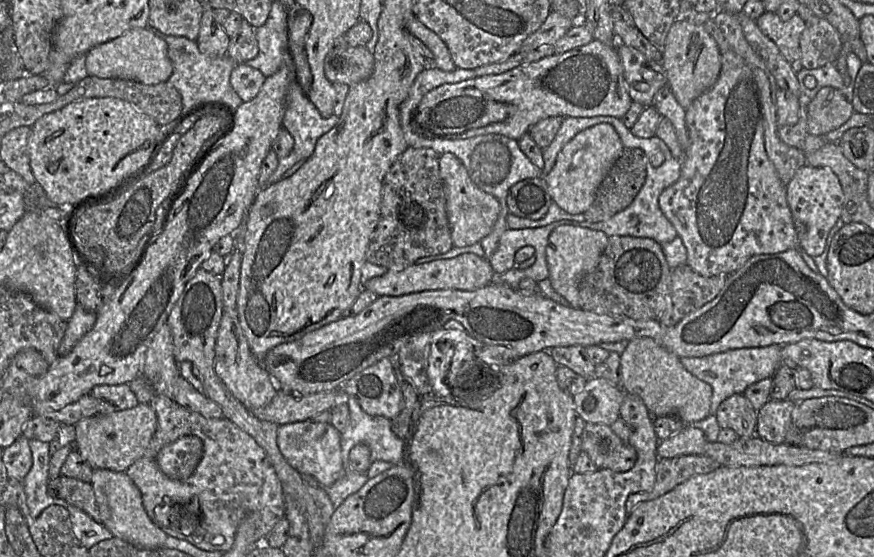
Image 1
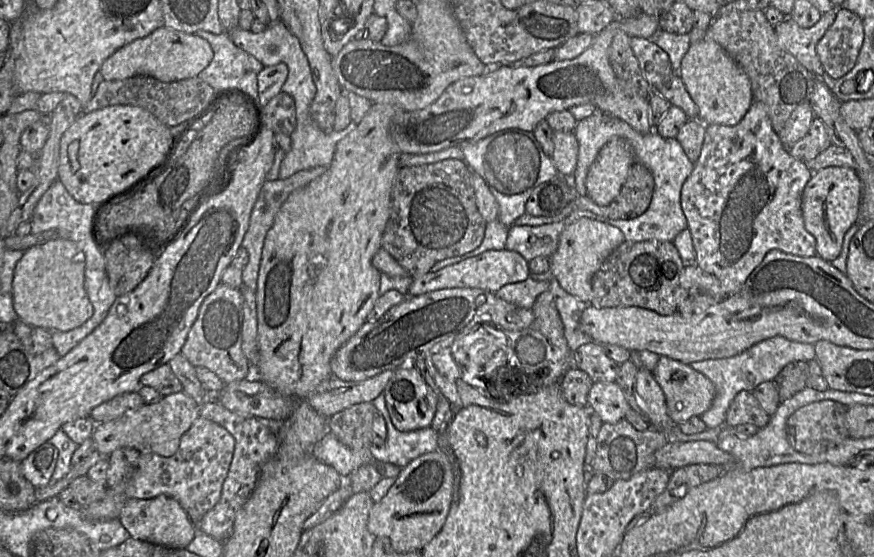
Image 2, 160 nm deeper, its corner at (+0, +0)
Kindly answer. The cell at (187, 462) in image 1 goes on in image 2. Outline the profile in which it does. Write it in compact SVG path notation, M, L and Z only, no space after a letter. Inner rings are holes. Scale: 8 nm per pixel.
M199 417L181 436L177 451L168 457L140 453L133 475L113 487L107 487L103 499L81 507L88 520L118 519L130 499L150 499L166 495L176 500L195 524L220 500L223 483L233 458L235 439L219 424Z

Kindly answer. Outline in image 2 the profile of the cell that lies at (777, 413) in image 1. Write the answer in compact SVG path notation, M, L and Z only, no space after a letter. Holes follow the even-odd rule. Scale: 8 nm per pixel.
M831 400L812 402L799 408L789 416L786 423L786 436L790 445L807 455L825 452L837 446L848 438L846 411L847 406Z

